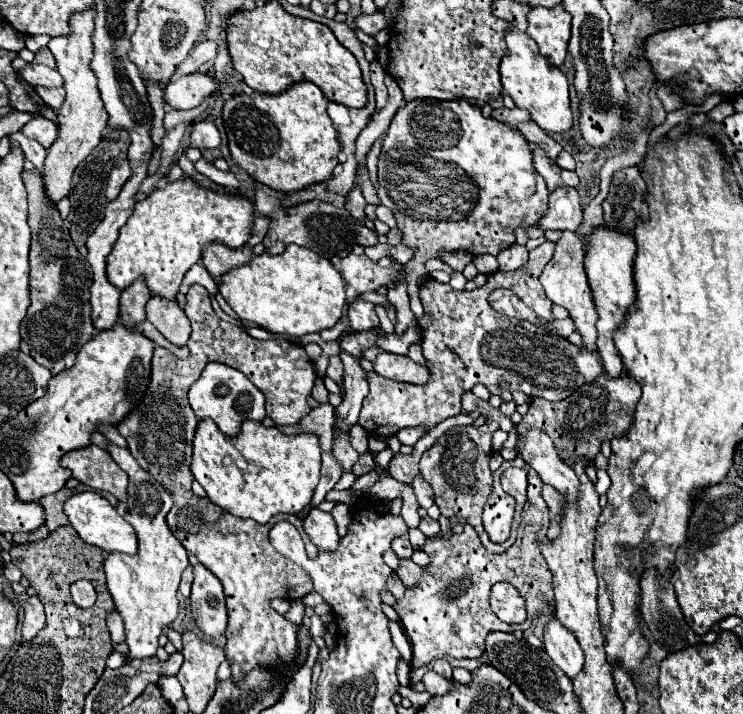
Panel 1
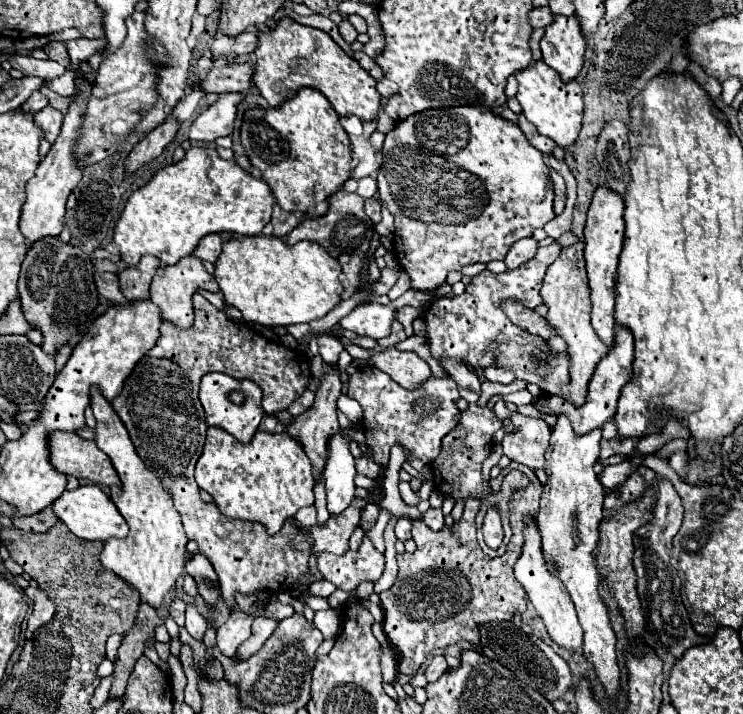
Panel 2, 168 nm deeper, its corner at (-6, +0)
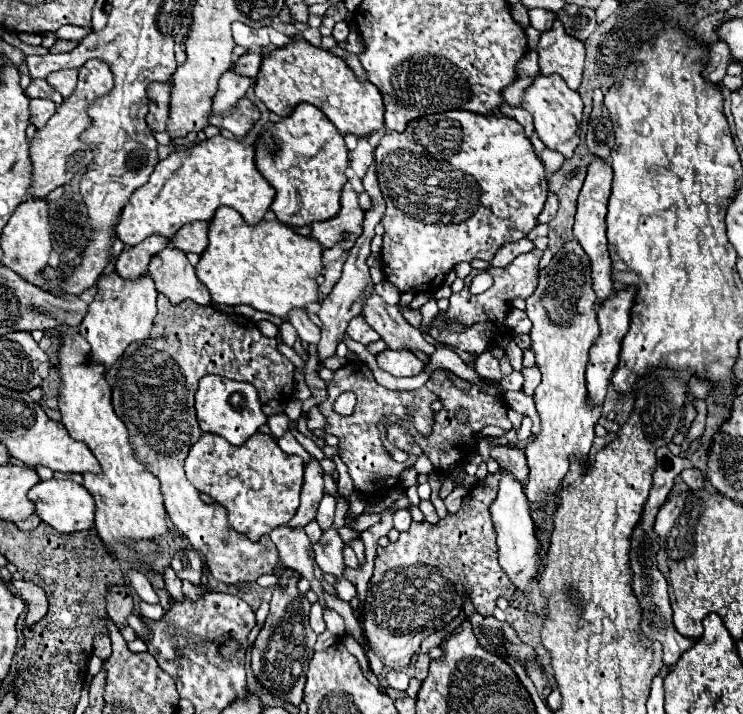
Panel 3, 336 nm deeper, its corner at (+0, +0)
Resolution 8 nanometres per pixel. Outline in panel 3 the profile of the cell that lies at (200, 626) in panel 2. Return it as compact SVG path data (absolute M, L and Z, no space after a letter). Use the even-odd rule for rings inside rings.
M166 566L166 568L164 568L164 586L166 586L166 590L170 592L170 596L172 596L172 598L182 600L182 590L180 590L182 580L176 576L176 572L174 572L170 566Z

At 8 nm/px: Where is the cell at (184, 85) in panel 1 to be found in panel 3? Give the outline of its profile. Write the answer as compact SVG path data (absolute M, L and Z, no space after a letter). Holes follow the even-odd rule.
M254 50L254 52L246 52L244 56L238 58L238 62L234 64L234 68L244 74L244 76L250 76L254 78L260 70L260 64L262 64L262 58L264 58L266 50Z

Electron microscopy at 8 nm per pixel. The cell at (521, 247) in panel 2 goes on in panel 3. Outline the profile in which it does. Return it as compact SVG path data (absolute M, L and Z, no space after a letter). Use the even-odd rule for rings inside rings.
M522 238L520 242L506 242L498 248L494 258L490 260L490 266L508 266L516 256L526 254L534 248L534 244L528 238Z

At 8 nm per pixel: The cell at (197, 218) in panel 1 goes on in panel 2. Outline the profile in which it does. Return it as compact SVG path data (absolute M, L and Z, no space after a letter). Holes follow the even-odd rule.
M190 148L184 160L158 170L156 176L146 186L142 186L130 196L120 220L116 222L114 244L118 246L120 258L126 266L136 266L140 258L146 254L156 256L160 260L160 266L172 266L184 256L192 256L198 242L208 234L230 232L242 238L258 236L262 228L270 222L272 206L274 196L264 180L250 176L234 160L222 160L216 154L216 150Z

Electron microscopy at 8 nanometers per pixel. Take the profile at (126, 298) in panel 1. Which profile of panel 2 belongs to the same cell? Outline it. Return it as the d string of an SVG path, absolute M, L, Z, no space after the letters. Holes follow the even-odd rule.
M144 256L138 268L124 268L124 272L120 272L120 288L124 298L132 302L148 300L148 288L158 266L160 264L154 260L154 256Z

